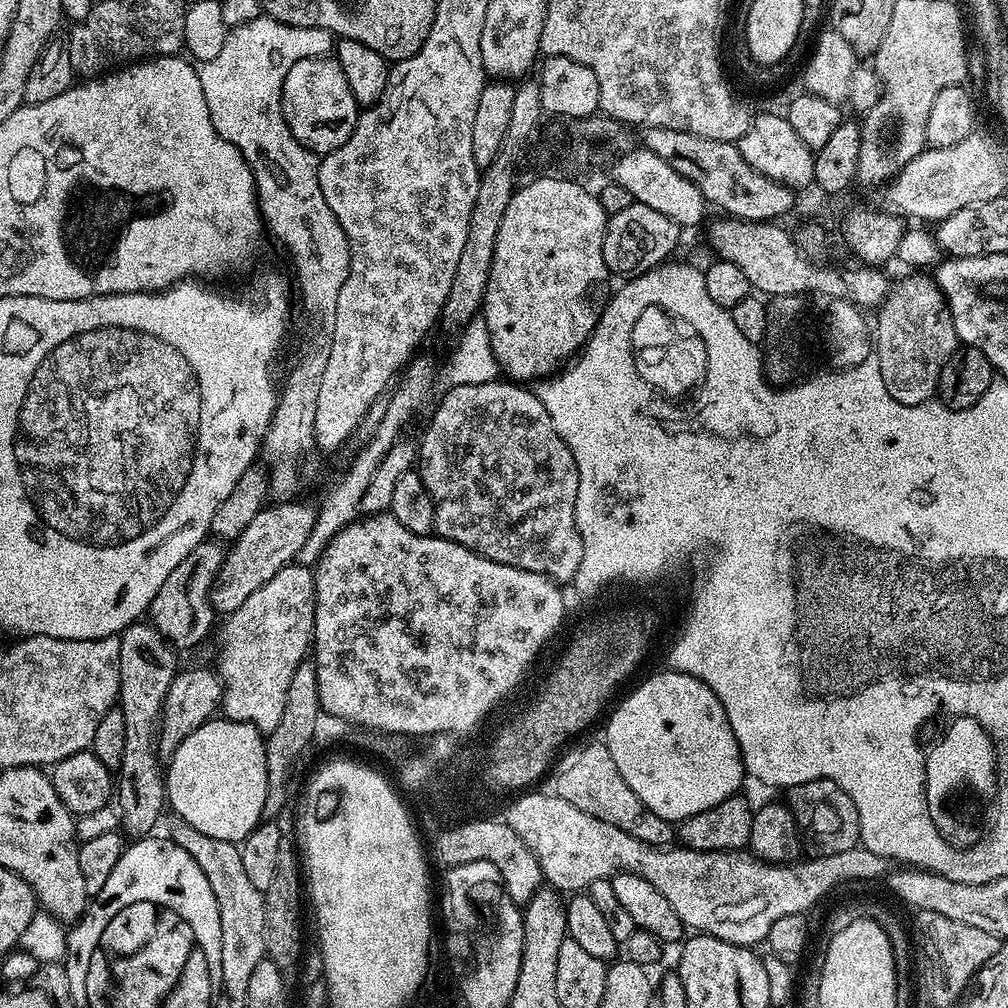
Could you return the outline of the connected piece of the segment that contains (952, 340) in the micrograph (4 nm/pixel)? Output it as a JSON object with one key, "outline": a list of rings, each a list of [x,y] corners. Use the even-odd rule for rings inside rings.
{"outline":[[[931,275],[908,276],[891,285],[888,297],[875,316],[874,354],[882,366],[882,382],[886,382],[886,390],[903,404],[929,403],[937,395],[942,366],[946,366],[958,347],[944,293]]]}

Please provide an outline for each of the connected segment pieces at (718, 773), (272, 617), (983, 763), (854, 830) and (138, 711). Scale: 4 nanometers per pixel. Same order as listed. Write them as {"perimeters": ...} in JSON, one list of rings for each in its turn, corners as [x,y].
{"perimeters":[[[[667,671],[646,677],[613,710],[608,720],[606,743],[614,763],[618,765],[618,774],[626,778],[626,786],[630,786],[630,790],[634,790],[634,794],[638,794],[641,802],[654,814],[669,822],[679,822],[737,795],[741,791],[740,783],[746,780],[746,773],[734,730],[714,690],[685,672]]],[[[299,562],[288,564],[282,570],[278,570],[278,574],[274,574],[274,578],[270,578],[270,582],[266,582],[262,586],[258,586],[258,590],[254,590],[254,594],[250,594],[250,598],[246,598],[246,602],[242,602],[242,606],[238,606],[238,610],[227,613],[224,625],[221,623],[220,628],[220,661],[214,664],[215,671],[218,673],[220,683],[222,685],[222,712],[225,717],[234,722],[246,722],[253,724],[261,734],[267,734],[274,730],[274,726],[278,726],[278,722],[282,722],[282,710],[286,710],[286,694],[290,690],[290,678],[294,678],[294,670],[298,670],[298,666],[309,655],[310,645],[312,644],[312,627],[314,626],[314,618],[316,617],[316,581],[314,572],[311,567],[305,566]]],[[[952,712],[952,716],[958,716],[958,724],[948,734],[946,742],[942,746],[936,746],[932,754],[922,753],[922,774],[928,778],[928,792],[930,802],[936,806],[946,798],[946,792],[952,788],[956,792],[968,794],[970,792],[1000,792],[999,754],[993,736],[986,730],[983,721],[979,717],[973,717],[965,712]]],[[[811,780],[787,789],[786,803],[802,833],[802,844],[813,857],[838,854],[860,844],[860,819],[850,794],[829,780]]],[[[150,622],[131,624],[119,633],[119,637],[118,707],[122,718],[126,718],[126,750],[122,754],[122,762],[118,769],[120,823],[129,837],[132,835],[132,838],[148,838],[155,833],[152,831],[155,830],[164,808],[166,812],[166,772],[158,755],[158,733],[166,694],[178,671],[178,652]]]]}

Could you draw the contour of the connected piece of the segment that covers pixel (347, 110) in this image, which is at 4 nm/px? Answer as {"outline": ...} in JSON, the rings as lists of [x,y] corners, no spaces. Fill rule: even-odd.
{"outline":[[[331,55],[307,56],[294,62],[290,74],[286,74],[284,79],[282,102],[284,117],[294,138],[317,154],[338,150],[338,146],[354,134],[354,126],[362,111],[354,94],[350,94],[350,82],[346,82],[342,66]]]}

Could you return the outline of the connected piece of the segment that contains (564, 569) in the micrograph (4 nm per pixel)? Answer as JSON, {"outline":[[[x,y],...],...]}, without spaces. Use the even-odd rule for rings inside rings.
{"outline":[[[497,378],[485,384],[454,384],[440,400],[424,437],[418,440],[418,471],[430,498],[436,507],[435,535],[444,540],[453,540],[456,544],[466,546],[480,556],[490,558],[499,564],[514,566],[522,570],[537,572],[550,576],[557,582],[575,581],[578,562],[582,562],[582,538],[576,528],[576,499],[578,498],[578,466],[574,462],[574,454],[570,446],[554,430],[554,422],[550,422],[550,414],[546,414],[546,406],[539,395],[528,386],[516,382],[505,382]]]}

